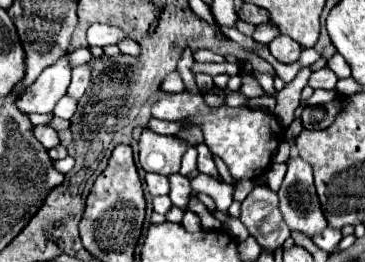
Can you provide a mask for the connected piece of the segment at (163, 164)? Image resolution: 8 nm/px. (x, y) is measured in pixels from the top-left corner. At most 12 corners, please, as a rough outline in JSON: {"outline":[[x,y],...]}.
{"outline":[[145,129],[139,161],[145,171],[177,173],[189,143]]}

